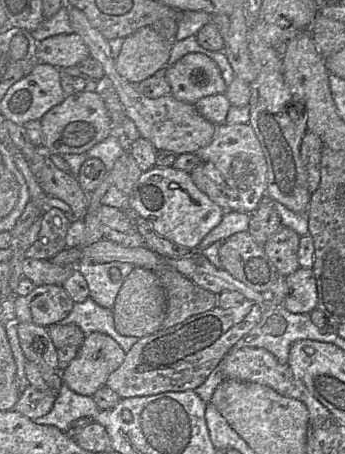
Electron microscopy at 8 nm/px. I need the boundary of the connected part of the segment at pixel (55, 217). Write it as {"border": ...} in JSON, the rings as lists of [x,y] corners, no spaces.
{"border":[[[51,208],[45,211],[38,237],[26,250],[26,258],[50,260],[67,248],[66,234],[70,224],[71,221],[60,209]]]}

